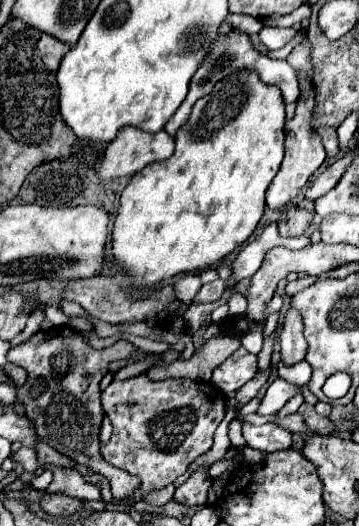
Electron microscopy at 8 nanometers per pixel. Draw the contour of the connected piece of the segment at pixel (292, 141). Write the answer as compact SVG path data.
M313 88L309 94L307 102L297 102L297 110L295 110L295 118L291 122L287 122L285 126L285 158L281 162L281 168L277 172L277 176L273 178L269 190L267 190L267 206L271 210L279 210L285 204L289 204L307 184L307 180L319 170L319 166L325 162L325 150L321 144L321 138L317 134L311 132L309 120L311 120L311 110L313 110Z

